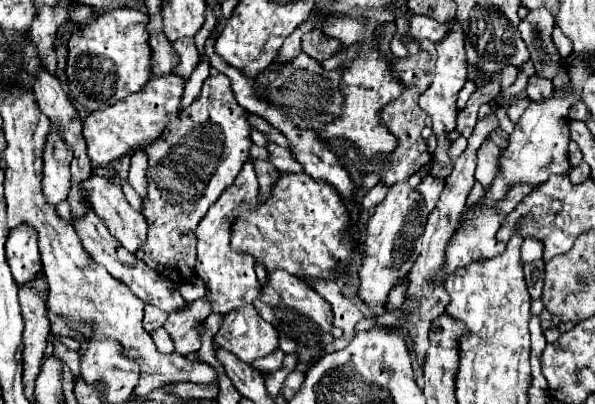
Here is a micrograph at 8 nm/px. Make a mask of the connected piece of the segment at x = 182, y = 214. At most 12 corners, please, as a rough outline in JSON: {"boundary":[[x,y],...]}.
{"boundary":[[229,79],[147,149],[135,257],[193,275],[196,229],[249,157]]}

